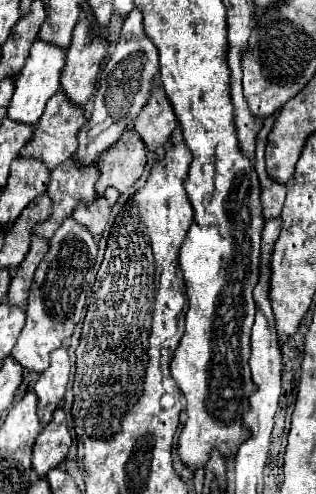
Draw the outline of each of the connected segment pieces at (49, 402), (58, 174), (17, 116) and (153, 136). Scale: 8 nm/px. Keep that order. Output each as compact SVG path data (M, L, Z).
M66 346L50 354L50 366L40 374L34 392L38 394L38 416L44 424L50 422L52 412L62 404L70 376L70 356Z
M70 158L62 166L54 168L48 182L48 194L54 202L54 208L48 220L38 222L34 226L34 234L42 234L42 238L52 238L54 230L58 230L62 220L72 214L74 206L80 200L92 202L96 198L96 190L94 190L96 180L98 180L96 164L78 166L74 158Z
M38 38L30 48L30 56L28 56L24 68L20 70L20 76L16 78L16 90L14 90L14 96L10 100L8 118L16 120L16 122L24 122L24 124L36 124L44 112L48 98L60 90L60 74L62 74L64 62L66 62L64 48L54 46L54 44Z
M154 80L148 102L134 120L134 130L140 134L140 138L146 142L150 150L156 150L168 142L174 126L176 126L174 108L168 102L160 82Z

